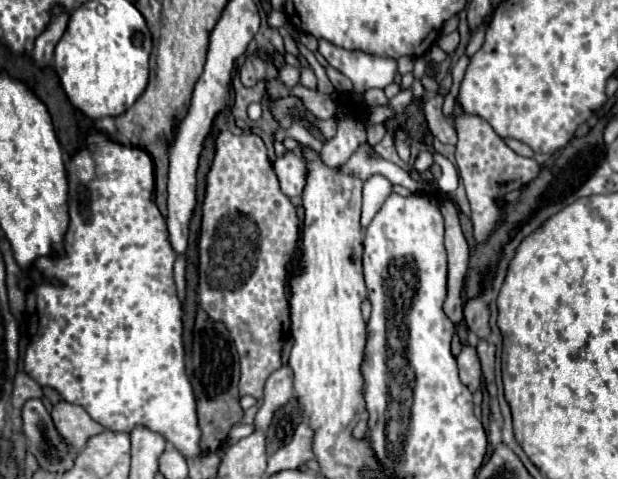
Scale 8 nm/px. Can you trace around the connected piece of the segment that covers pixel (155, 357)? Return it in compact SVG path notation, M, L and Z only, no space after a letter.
M91 128L85 138L85 146L79 148L69 164L67 164L67 176L69 176L69 228L63 236L63 254L55 256L41 256L35 260L35 268L41 274L41 282L33 286L33 290L27 292L27 324L29 324L29 346L25 350L25 372L37 380L41 386L49 386L61 394L65 402L83 406L89 416L99 422L105 430L113 432L131 432L135 426L145 426L157 434L161 434L167 442L171 442L185 458L197 458L201 456L201 430L197 424L197 412L195 412L195 396L193 388L185 374L185 352L183 352L183 324L181 324L181 302L177 298L177 288L173 280L173 264L177 258L177 252L169 248L169 232L165 232L165 220L159 212L159 208L153 202L153 160L151 156L141 148L131 148L113 142L107 134L97 132Z

